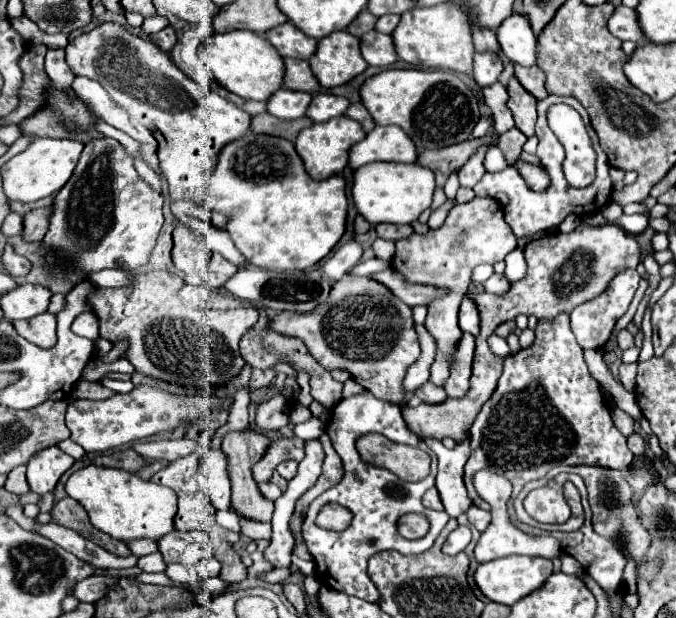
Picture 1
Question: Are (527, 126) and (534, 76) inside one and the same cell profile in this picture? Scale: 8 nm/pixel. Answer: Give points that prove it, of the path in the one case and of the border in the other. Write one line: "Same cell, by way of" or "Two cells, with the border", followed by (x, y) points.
Two cells, with the border (514, 75), (515, 79), (518, 79), (518, 82), (532, 96), (534, 96), (535, 99), (538, 99), (539, 101)

